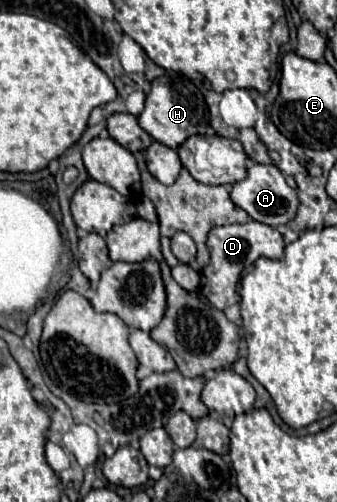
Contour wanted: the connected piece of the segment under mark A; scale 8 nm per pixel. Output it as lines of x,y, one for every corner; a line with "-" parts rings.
251,164
247,170
247,178
233,184
231,200
239,208
243,208
253,220
275,226
275,228
291,222
299,208
297,192
285,182
285,176
281,174
281,170
275,164

